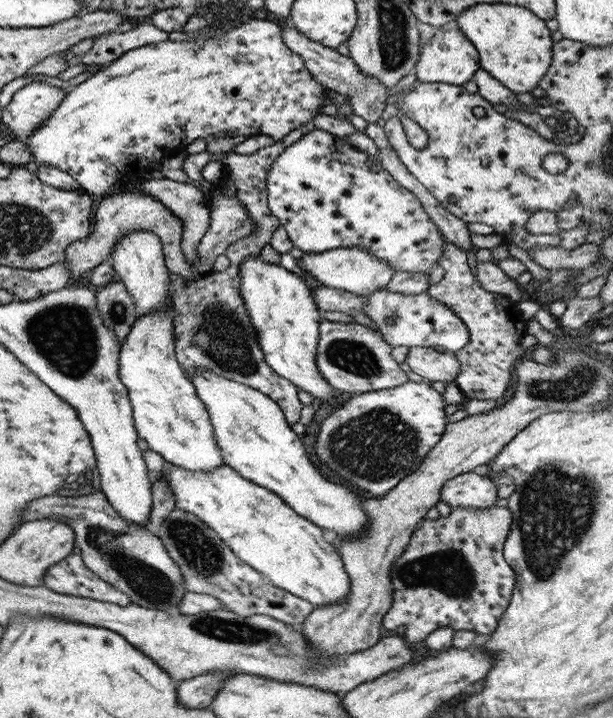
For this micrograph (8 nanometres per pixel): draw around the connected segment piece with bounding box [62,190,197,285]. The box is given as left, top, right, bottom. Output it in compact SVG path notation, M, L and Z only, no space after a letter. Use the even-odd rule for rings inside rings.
M127 190L110 197L97 199L91 220L92 224L87 236L68 244L67 250L64 252L62 260L67 262L69 284L75 285L76 282L81 282L83 274L87 275L92 268L101 262L108 262L113 244L120 237L124 237L127 232L135 232L135 230L152 232L159 238L165 266L170 273L175 273L187 281L197 278L191 272L190 264L185 262L185 258L179 249L182 233L181 221L152 196L144 192Z

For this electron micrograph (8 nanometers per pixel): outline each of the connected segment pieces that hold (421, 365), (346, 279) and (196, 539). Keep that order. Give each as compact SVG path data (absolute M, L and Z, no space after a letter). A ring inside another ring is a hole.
M431 347L409 348L404 362L411 372L427 382L438 380L443 384L455 383L455 375L459 372L459 363L454 353L444 353Z
M357 247L334 248L319 253L303 253L299 259L303 272L311 274L321 285L363 297L371 295L371 292L375 292L377 289L385 289L385 285L396 271L391 265L385 263L385 260L377 259Z
M174 508L153 530L167 555L177 564L185 592L213 596L225 611L237 616L265 614L279 622L298 627L314 606L293 594L272 586L254 568L235 557L235 554L201 520Z

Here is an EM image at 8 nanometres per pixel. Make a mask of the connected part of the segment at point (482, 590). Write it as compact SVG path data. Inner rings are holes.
M503 502L482 509L453 507L448 516L439 516L436 520L424 518L412 531L403 553L389 567L392 599L381 619L383 633L395 634L397 628L403 626L403 634L399 637L409 646L425 640L427 634L445 626L453 631L491 634L502 618L516 585L515 570L502 558L503 542L511 522L511 514Z

